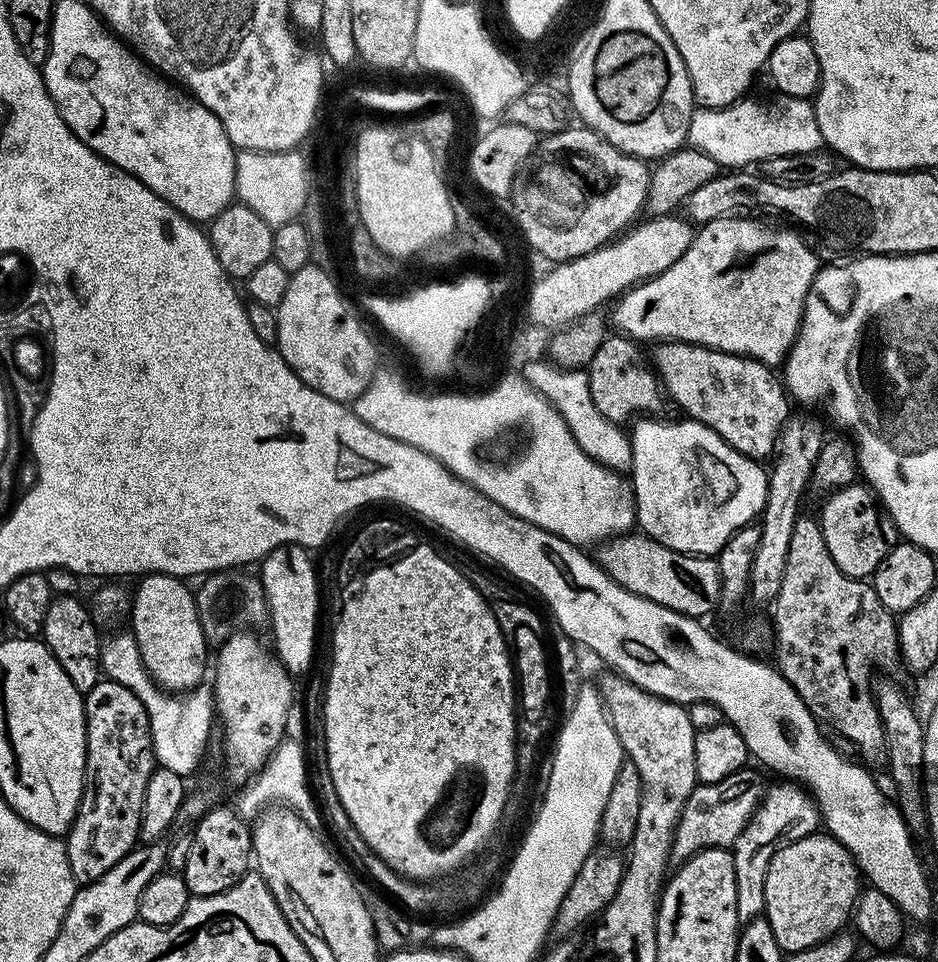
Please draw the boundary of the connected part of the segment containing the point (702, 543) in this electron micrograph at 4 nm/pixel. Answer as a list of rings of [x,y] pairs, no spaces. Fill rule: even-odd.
[[[664,418],[641,419],[639,421],[641,424],[637,426],[636,433],[630,436],[630,444],[632,440],[632,476],[630,475],[630,487],[636,502],[636,524],[643,535],[656,540],[662,546],[668,547],[672,551],[687,552],[692,556],[715,557],[723,550],[726,542],[738,529],[753,523],[763,513],[764,503],[768,501],[769,473],[766,471],[766,468],[764,472],[765,465],[763,463],[752,460],[748,456],[743,456],[738,450],[730,447],[721,436],[714,434],[714,430],[710,430],[704,424],[699,424],[696,420],[679,418],[680,420],[674,421],[673,424],[667,424],[666,421],[660,419]]]

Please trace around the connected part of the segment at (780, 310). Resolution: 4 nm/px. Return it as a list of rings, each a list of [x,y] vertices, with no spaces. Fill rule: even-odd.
[[[721,214],[709,219],[709,224],[693,235],[689,248],[669,269],[629,287],[615,301],[616,309],[612,312],[612,320],[610,316],[610,324],[617,333],[636,342],[656,340],[703,344],[706,348],[750,356],[769,366],[779,365],[785,359],[796,339],[804,299],[818,271],[816,256],[796,232],[787,232],[784,228],[767,228],[762,221],[751,220],[748,216],[728,215],[732,214]],[[740,256],[748,261],[739,264]]]

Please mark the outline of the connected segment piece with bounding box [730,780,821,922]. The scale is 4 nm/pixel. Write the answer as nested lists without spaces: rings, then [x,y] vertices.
[[[781,781],[780,786],[772,786],[764,794],[763,802],[757,807],[755,814],[748,821],[743,832],[737,836],[730,851],[732,853],[732,861],[734,862],[734,882],[736,883],[736,905],[738,906],[738,914],[741,921],[747,922],[764,911],[764,891],[766,890],[766,870],[770,870],[770,862],[772,861],[772,845],[770,844],[776,837],[782,835],[790,826],[798,823],[802,824],[800,828],[803,835],[811,835],[815,833],[820,826],[821,819],[819,808],[815,799],[798,784],[793,781]]]

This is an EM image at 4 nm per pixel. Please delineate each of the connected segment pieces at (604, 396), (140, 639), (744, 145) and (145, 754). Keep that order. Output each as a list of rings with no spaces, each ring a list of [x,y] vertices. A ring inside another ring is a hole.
[[[609,335],[598,346],[597,352],[586,367],[590,398],[594,406],[598,406],[598,414],[602,414],[602,418],[619,426],[626,425],[631,416],[663,413],[660,411],[663,410],[664,404],[666,405],[665,397],[658,387],[657,375],[649,365],[649,369],[644,365],[644,360],[635,347],[639,348],[623,335]]]
[[[149,572],[139,577],[130,609],[130,631],[136,639],[144,668],[156,687],[169,694],[187,694],[201,683],[204,663],[209,663],[210,641],[200,622],[193,589],[188,589],[179,576]]]
[[[741,98],[731,104],[729,108],[697,107],[690,118],[687,143],[702,154],[714,158],[717,166],[724,170],[744,170],[775,156],[796,154],[809,157],[812,153],[821,151],[825,147],[820,128],[816,125],[815,115],[809,109],[807,112],[806,109],[800,108],[793,116],[787,116],[784,112],[771,112],[770,109],[763,108],[758,101],[748,99]]]
[[[102,678],[92,689],[83,693],[83,698],[84,718],[88,722],[88,761],[84,771],[84,793],[80,799],[76,823],[66,837],[68,861],[81,885],[88,884],[101,872],[110,870],[110,866],[114,866],[127,852],[137,847],[142,806],[146,798],[146,782],[150,782],[150,774],[158,766],[156,753],[152,750],[152,727],[148,711],[138,694],[134,694],[134,690]],[[99,828],[100,836],[95,836]]]

